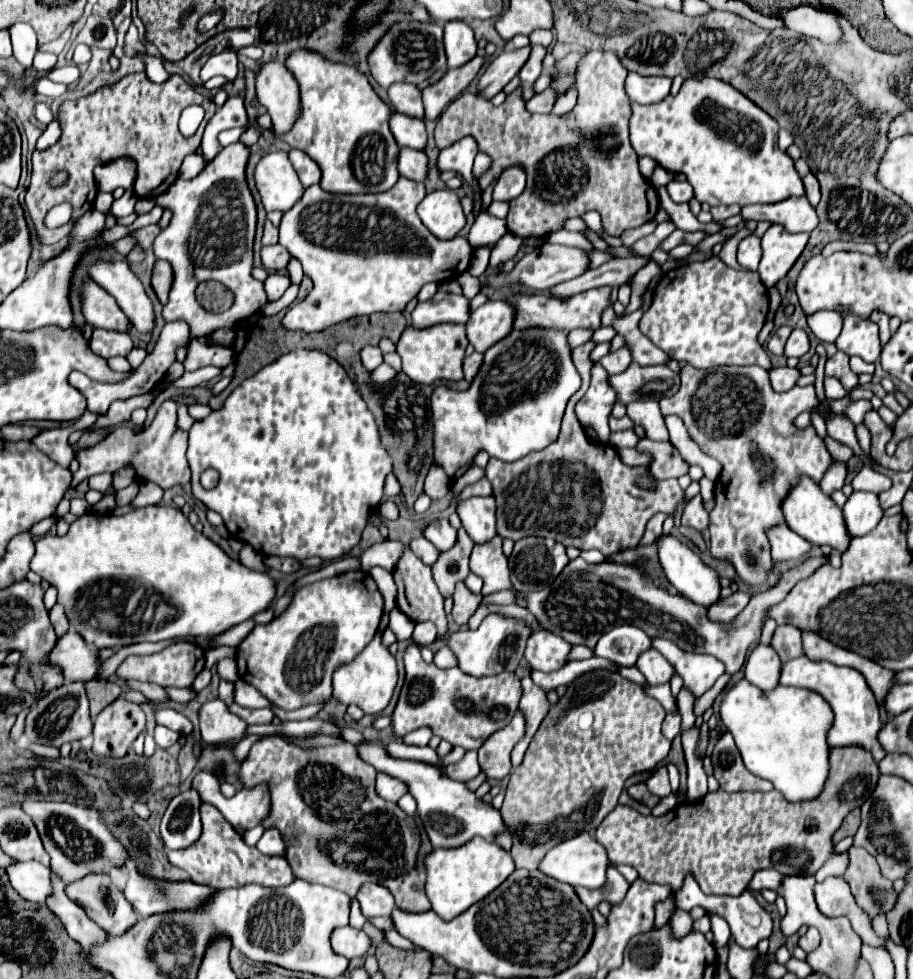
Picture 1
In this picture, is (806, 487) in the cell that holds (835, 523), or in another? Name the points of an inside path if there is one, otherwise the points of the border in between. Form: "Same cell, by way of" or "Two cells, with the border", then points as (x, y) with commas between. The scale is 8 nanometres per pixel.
Same cell, by way of (819, 506)

